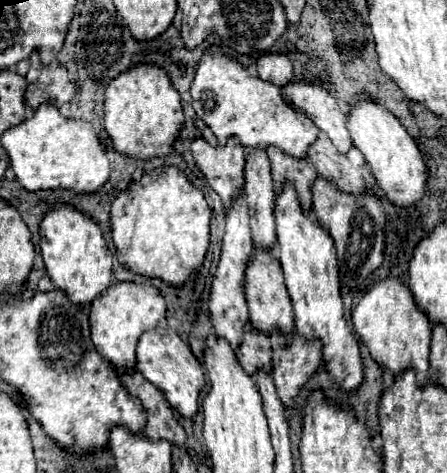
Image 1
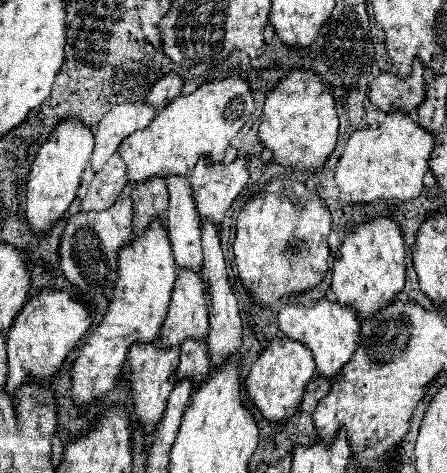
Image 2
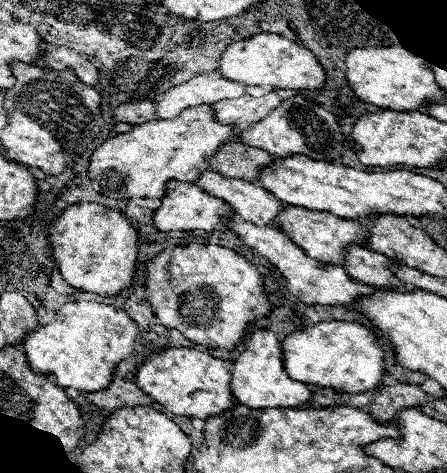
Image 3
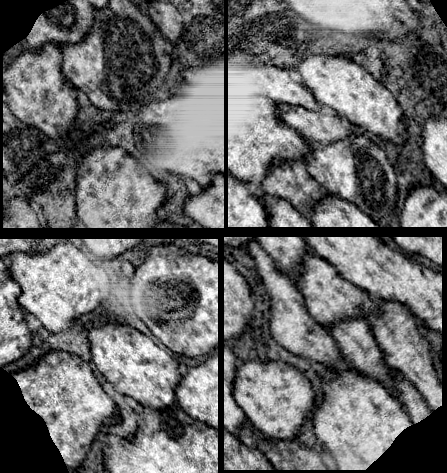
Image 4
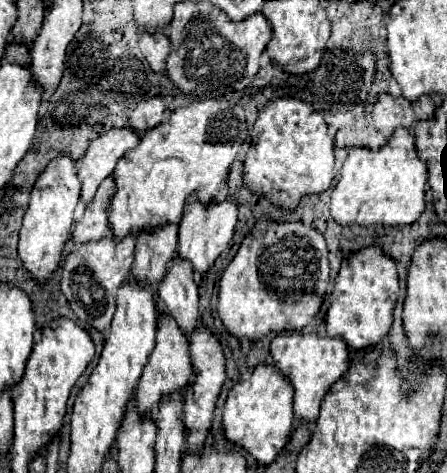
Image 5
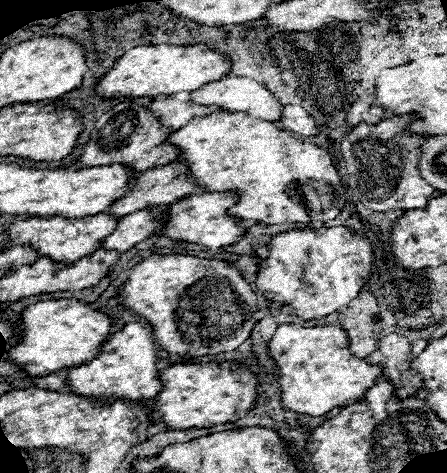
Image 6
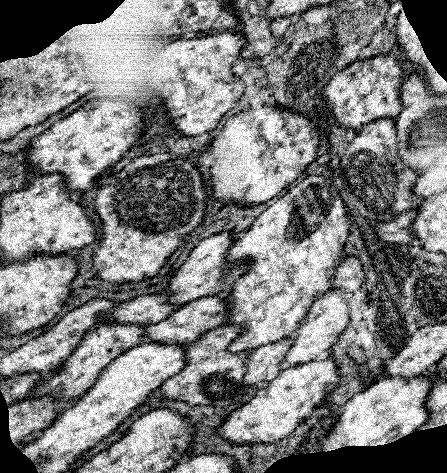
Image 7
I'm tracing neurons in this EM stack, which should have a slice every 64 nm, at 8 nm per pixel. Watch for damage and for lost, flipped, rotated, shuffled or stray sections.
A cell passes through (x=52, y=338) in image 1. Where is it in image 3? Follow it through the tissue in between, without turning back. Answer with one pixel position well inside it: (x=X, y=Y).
(x=304, y=455)

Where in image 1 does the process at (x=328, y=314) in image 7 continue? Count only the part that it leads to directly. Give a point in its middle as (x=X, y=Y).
(x=312, y=100)

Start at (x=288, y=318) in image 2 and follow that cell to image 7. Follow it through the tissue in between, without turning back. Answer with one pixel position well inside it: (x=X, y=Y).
(x=44, y=218)

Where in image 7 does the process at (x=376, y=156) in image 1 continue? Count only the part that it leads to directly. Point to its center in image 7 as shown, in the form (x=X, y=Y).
(x=275, y=413)

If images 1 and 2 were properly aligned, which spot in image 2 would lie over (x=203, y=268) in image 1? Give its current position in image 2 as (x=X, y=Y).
(x=243, y=272)

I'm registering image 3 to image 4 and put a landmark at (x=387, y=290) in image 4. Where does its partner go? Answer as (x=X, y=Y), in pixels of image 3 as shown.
(x=384, y=212)

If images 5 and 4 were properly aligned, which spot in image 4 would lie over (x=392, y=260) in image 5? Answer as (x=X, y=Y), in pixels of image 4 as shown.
(x=97, y=357)

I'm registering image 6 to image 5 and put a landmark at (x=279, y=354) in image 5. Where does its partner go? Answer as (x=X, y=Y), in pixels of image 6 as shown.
(x=133, y=331)

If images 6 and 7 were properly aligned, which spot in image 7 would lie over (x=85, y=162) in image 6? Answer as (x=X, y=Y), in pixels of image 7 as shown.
(x=178, y=382)

